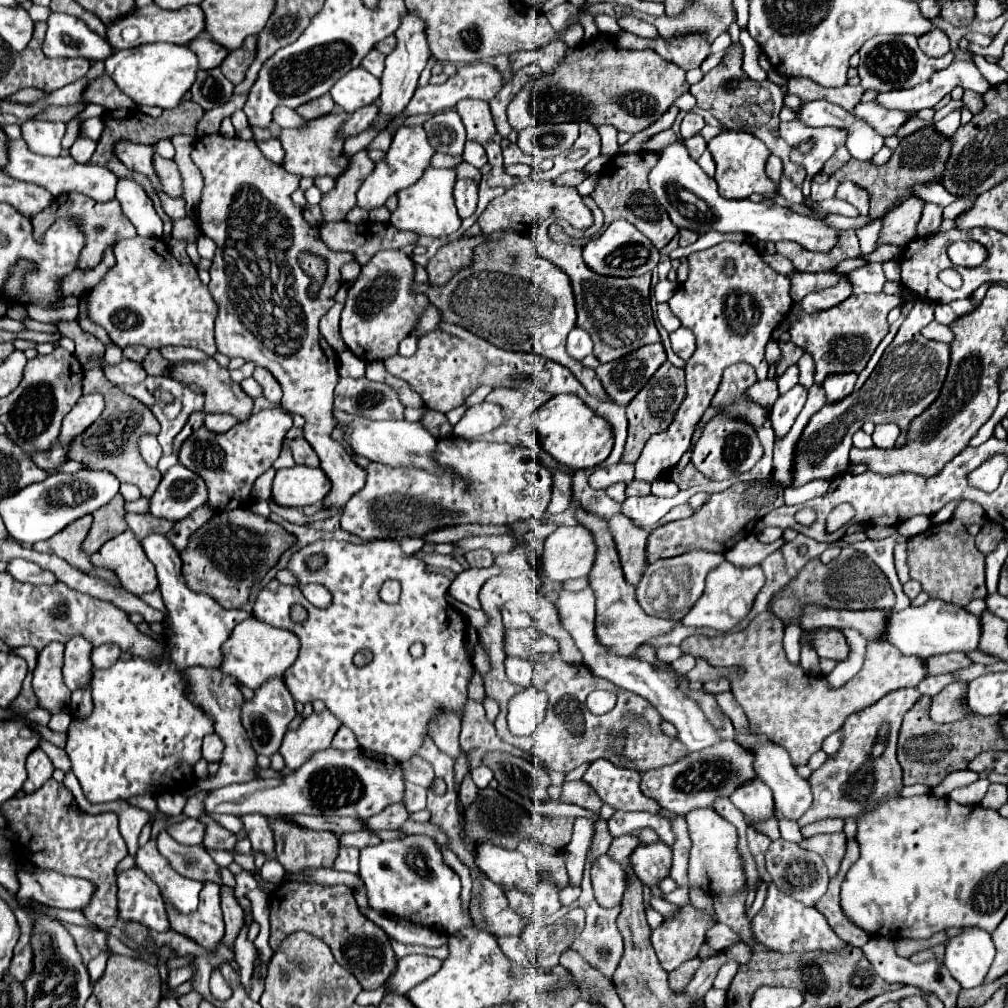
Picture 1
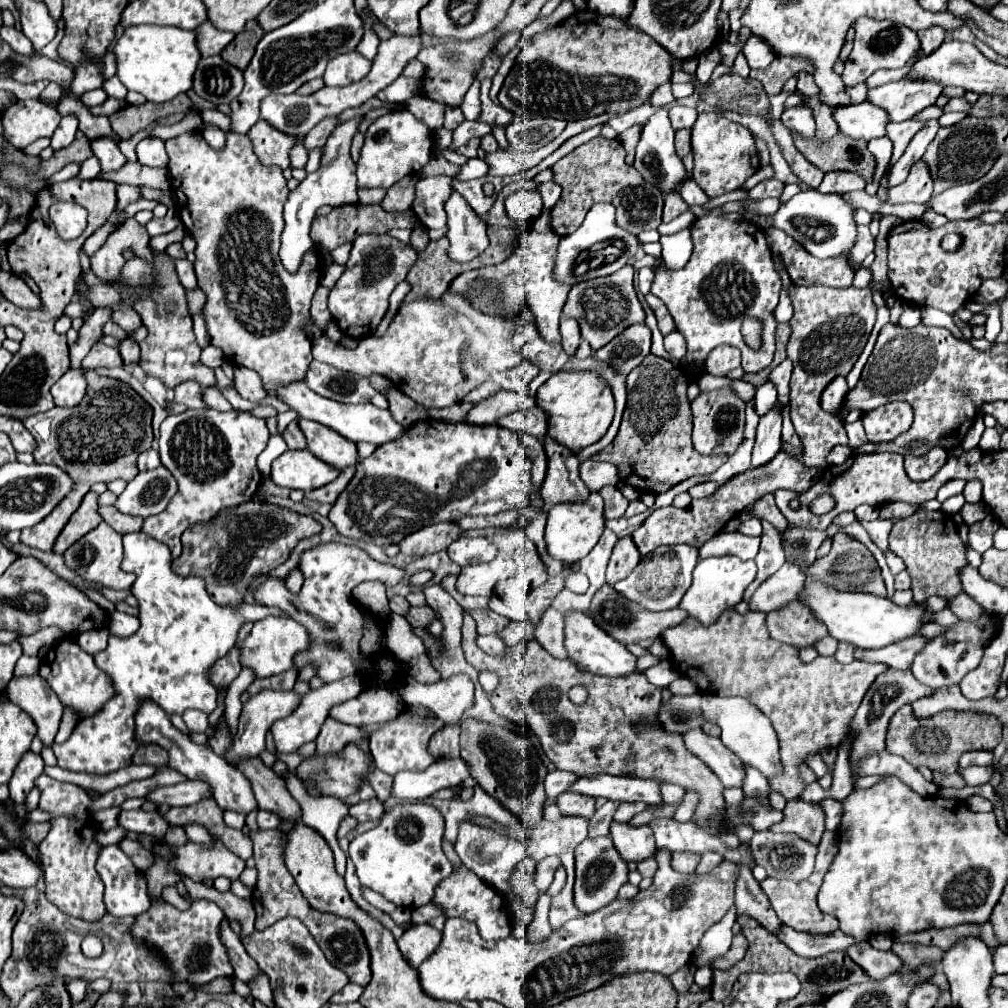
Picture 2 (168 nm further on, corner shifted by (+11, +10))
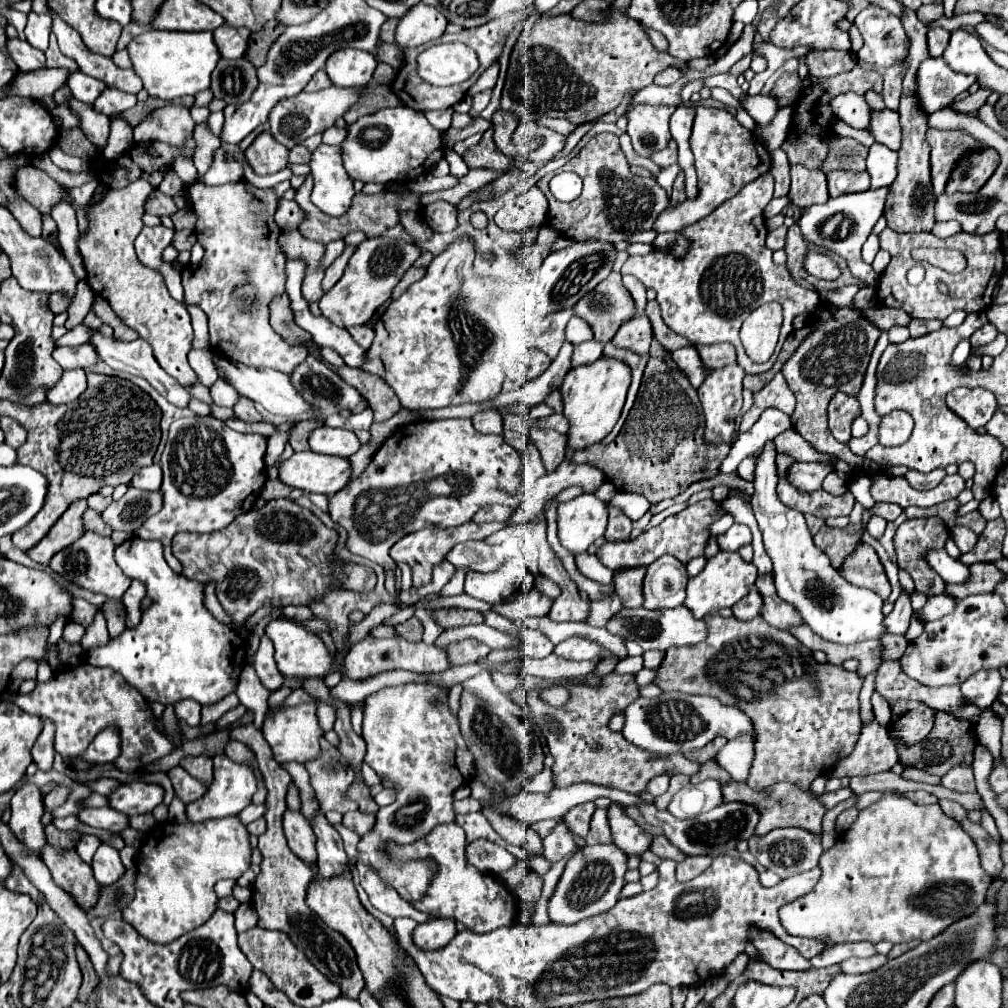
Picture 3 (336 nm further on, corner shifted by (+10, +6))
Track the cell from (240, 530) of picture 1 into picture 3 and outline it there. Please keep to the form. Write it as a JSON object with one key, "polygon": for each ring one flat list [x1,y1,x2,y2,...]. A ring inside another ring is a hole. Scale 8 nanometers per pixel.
{"polygon":[[291,499,269,501,261,509,253,509,235,517,225,529,215,533,177,533,173,539,173,555,183,565,183,575,199,583,215,583,215,595,233,619,249,619,261,607,285,607,285,605,307,605,313,597,319,597,335,579,355,591,369,591,375,587,375,573,369,567,347,567,341,573,331,571,329,561,333,559,333,547,337,531,325,527,311,511,301,509]]}

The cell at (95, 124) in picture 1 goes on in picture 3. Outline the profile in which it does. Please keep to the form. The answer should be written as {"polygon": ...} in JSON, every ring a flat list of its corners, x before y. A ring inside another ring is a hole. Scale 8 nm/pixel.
{"polygon":[[105,89,101,93,101,97,93,103,93,109,97,113,103,113,103,115,111,117,111,115,123,113,125,109,131,109,133,105,137,105,137,97,135,95,123,93,119,89]]}

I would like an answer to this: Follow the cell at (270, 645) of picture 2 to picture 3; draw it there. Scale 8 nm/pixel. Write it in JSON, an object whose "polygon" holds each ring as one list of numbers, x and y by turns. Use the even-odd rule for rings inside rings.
{"polygon":[[271,621,265,627,265,635,275,645,275,663,285,679,305,679,305,677,323,677,329,673,331,655,323,645,319,635,313,635,289,621]]}

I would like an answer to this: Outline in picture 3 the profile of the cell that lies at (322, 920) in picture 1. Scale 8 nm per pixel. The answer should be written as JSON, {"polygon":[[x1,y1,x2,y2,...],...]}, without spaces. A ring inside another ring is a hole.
{"polygon":[[253,723,245,725,245,727,233,729,231,737,241,741,241,743,247,743,249,749,255,753,259,771,263,773,265,787,267,787,267,799,265,799,267,831,263,835,259,835,259,851,263,855,263,861,261,861,261,873,257,875,257,879,253,883,253,907,255,907,255,911,259,915,259,923,257,925,263,927,263,929,277,929,277,931,285,931,287,935,291,935,295,945,299,945,299,949,303,949,303,953,307,953,307,957,311,957,311,963,325,977,329,977,331,981,341,985,341,993,345,997,357,999,359,993,365,987,363,975,361,975,359,965,357,965,357,955,355,955,353,947,349,945,349,941,341,933,331,931,305,905,305,889,307,889,309,881,313,879,313,869,307,867,299,857,295,857,295,853,291,853,291,849,287,847,287,841,283,837,281,815,287,809,285,793,287,793,287,785,289,785,291,777,273,759,269,743,265,741,263,733,253,727]]}

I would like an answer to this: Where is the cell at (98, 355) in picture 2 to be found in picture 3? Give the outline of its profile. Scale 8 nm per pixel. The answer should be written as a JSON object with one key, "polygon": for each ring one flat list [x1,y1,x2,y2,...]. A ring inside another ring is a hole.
{"polygon":[[81,345,81,347,57,347,53,357,63,369,87,369,95,363,99,363,99,355,93,345]]}

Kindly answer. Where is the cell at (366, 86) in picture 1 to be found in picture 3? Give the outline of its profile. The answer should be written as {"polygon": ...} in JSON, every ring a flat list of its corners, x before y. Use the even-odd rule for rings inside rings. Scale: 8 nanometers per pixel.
{"polygon":[[359,49,335,51,325,65,325,71,333,85,337,87,361,87,373,77,377,61,373,53]]}

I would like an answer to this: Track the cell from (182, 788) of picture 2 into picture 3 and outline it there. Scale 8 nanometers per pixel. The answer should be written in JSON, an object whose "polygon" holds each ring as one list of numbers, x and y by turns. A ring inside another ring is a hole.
{"polygon":[[125,783,111,797,109,803,113,809,127,815,151,813,159,803,163,803,165,789,157,783]]}

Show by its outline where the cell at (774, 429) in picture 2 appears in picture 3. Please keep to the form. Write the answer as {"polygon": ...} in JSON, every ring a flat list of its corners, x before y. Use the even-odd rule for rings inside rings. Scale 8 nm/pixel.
{"polygon":[[767,441,757,453,757,465,753,473,755,493,751,495,751,505,759,529,763,533,765,551,773,561,773,579,777,595,783,601,789,601,801,613,805,625,809,625,825,641,843,645,861,643,869,639,879,641,887,633,887,627,883,623,883,599,865,587,855,587,847,583,839,575,839,571,831,567,829,557,815,547,805,517,779,501,775,493,779,481,775,457,775,443]]}

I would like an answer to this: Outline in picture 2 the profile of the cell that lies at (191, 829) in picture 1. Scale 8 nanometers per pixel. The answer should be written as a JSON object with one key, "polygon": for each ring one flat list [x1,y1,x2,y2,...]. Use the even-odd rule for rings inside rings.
{"polygon":[[144,809,120,811,118,825,124,827,126,831,152,835,156,839,164,839,164,833,168,829,168,823,160,817,158,811,144,811]]}

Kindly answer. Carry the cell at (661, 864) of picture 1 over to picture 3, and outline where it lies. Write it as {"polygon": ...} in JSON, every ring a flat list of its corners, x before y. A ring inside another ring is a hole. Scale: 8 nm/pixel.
{"polygon":[[611,805,609,807,609,825,613,833,613,843,625,853,625,855,637,855,641,857,645,851,649,851,653,843,653,835,643,831,633,819,629,819,623,813,623,807]]}

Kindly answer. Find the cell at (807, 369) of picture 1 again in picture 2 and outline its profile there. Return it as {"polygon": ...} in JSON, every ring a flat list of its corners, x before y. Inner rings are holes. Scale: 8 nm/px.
{"polygon":[[786,359,786,361,782,361,782,363,770,373,770,377,768,377,768,381,776,385,778,401,780,401,782,407,788,405,788,393,790,393,788,383,790,383,790,375,792,375,792,365,790,365,790,359]]}

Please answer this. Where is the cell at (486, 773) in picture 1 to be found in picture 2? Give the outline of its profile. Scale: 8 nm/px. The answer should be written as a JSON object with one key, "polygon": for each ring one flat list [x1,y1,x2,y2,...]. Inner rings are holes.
{"polygon":[[440,759,432,763,426,771,410,773,402,771,394,775,394,785,390,797,394,799,426,799,442,787,456,787,468,777,468,765,462,759]]}

